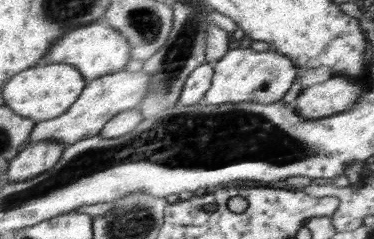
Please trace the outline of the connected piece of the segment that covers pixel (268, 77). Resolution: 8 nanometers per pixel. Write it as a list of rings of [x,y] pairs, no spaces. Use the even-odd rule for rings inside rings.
[[[234,48],[216,61],[213,83],[201,102],[207,105],[242,101],[273,103],[281,100],[291,89],[291,85],[296,81],[298,71],[299,69],[287,56],[271,49],[255,51],[251,48]]]

